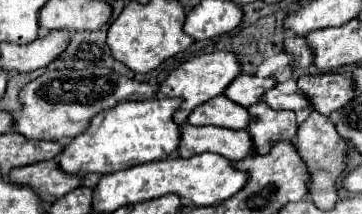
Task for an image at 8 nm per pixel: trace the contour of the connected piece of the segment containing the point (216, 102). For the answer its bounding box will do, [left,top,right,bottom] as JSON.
[187,96,249,130]

